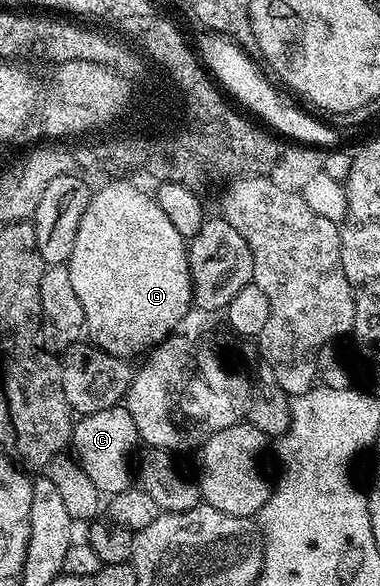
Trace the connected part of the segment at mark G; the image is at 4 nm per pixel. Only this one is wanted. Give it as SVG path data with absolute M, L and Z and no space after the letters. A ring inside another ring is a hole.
M111 180L96 187L81 226L77 226L73 254L66 262L73 290L85 309L85 332L90 343L114 356L136 358L172 335L193 308L187 246L188 241L177 234L150 191L142 192L127 180Z

